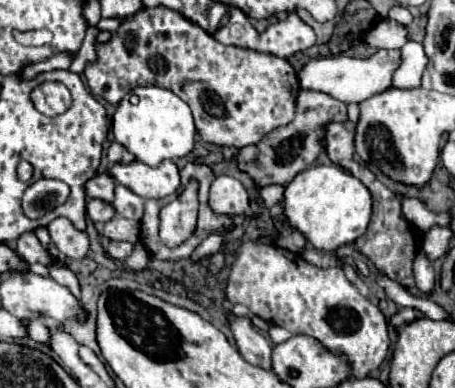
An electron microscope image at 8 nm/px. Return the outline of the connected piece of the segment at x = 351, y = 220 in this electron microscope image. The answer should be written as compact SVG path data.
M329 164L309 166L297 174L285 188L283 206L291 226L301 230L317 250L333 252L365 234L371 220L373 200L367 186L359 178L337 164Z

